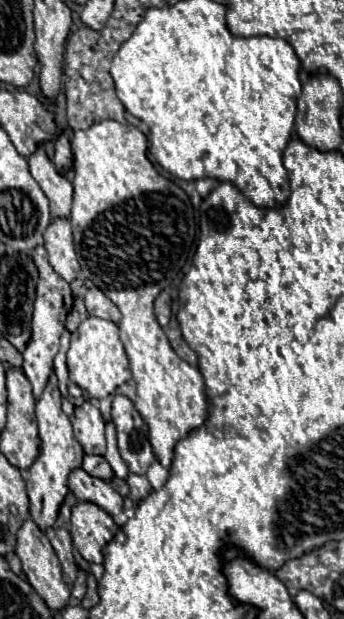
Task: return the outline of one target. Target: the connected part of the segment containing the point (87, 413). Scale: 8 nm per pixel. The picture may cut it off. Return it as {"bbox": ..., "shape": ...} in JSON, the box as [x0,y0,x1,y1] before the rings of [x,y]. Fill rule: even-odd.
{"bbox":[71,401,105,455],"shape":[[[85,401],[71,415],[75,439],[87,455],[105,455],[105,419],[97,405]]]}

